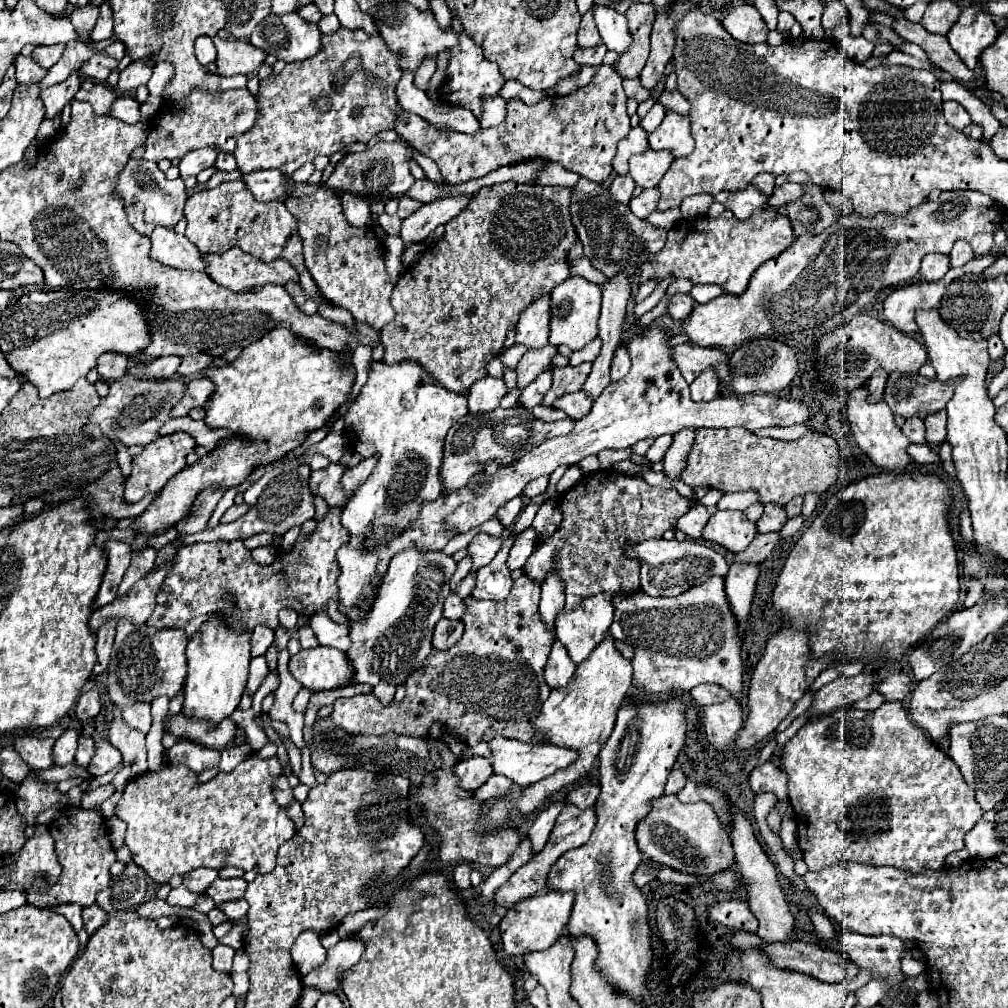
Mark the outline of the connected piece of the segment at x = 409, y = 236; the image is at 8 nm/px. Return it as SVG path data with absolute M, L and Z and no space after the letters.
M458 196L458 198L444 198L432 204L424 204L420 210L410 214L406 220L402 220L400 238L404 244L420 244L428 238L428 234L440 226L446 224L450 218L460 214L460 210L468 204L470 196Z

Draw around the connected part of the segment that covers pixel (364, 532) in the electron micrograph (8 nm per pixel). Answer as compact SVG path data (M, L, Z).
M372 360L370 372L368 372L368 382L364 384L360 396L352 402L352 406L344 414L344 434L348 436L352 450L358 452L362 458L378 456L376 468L372 470L368 480L352 494L352 498L348 500L348 504L342 510L342 526L346 530L350 530L352 538L346 544L346 548L340 548L336 554L340 570L342 570L342 574L338 578L342 602L338 608L344 616L350 618L350 622L364 618L364 614L368 614L368 610L372 608L372 602L376 598L376 586L372 584L372 580L374 580L374 568L376 568L378 558L376 558L374 550L360 550L360 544L376 528L380 528L384 532L388 530L390 534L398 534L400 530L404 530L404 526L408 522L412 522L412 518L416 518L420 504L424 500L432 500L432 498L440 496L438 474L440 474L440 464L442 464L444 438L446 438L450 426L456 420L464 418L466 414L468 414L466 396L444 390L432 378L432 374L428 370L424 370L418 362L404 360L404 362L396 362L396 364L386 364L380 360Z

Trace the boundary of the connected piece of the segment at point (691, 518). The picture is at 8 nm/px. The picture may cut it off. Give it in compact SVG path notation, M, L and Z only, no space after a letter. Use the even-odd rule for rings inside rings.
M692 506L680 520L678 520L678 530L682 530L686 536L690 536L692 540L698 540L702 534L702 528L706 526L706 522L710 520L710 516L716 512L716 506Z

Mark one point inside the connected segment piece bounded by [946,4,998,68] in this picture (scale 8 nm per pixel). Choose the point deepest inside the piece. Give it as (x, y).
(975, 28)

